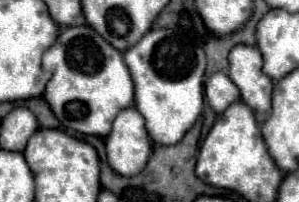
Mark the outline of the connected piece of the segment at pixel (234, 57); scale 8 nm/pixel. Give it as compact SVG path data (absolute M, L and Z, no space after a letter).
M236 45L230 51L228 75L242 93L242 101L258 115L266 117L272 111L272 81L262 73L262 55L256 47Z

